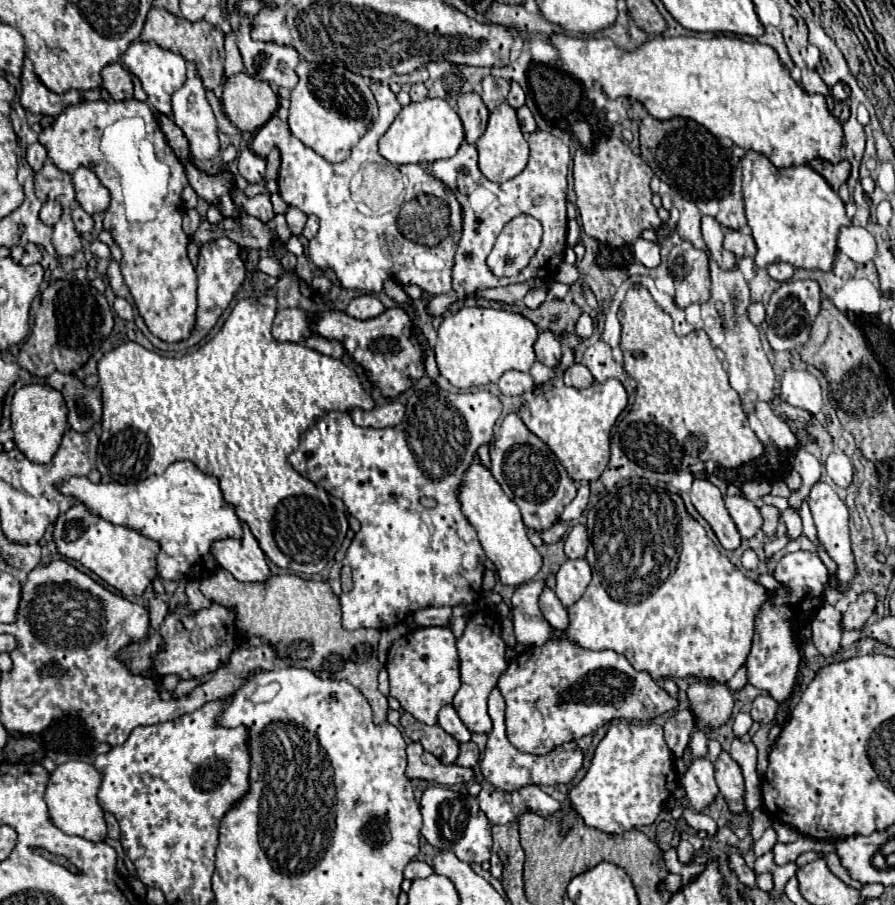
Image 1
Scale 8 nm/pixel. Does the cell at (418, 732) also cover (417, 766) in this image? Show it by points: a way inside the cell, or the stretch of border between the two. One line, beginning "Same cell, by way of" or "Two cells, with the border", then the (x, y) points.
Two cells, with the border (413, 742), (422, 744), (427, 752), (436, 756), (443, 764), (451, 765), (456, 763)

